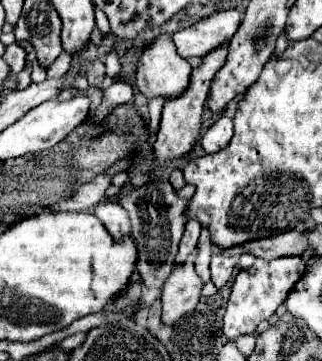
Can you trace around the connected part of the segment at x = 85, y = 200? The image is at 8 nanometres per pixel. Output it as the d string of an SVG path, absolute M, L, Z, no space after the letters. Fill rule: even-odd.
M101 173L101 175L93 177L89 183L81 185L73 197L51 205L49 211L91 211L93 207L97 207L103 201L105 189L109 185L111 185L111 177Z

